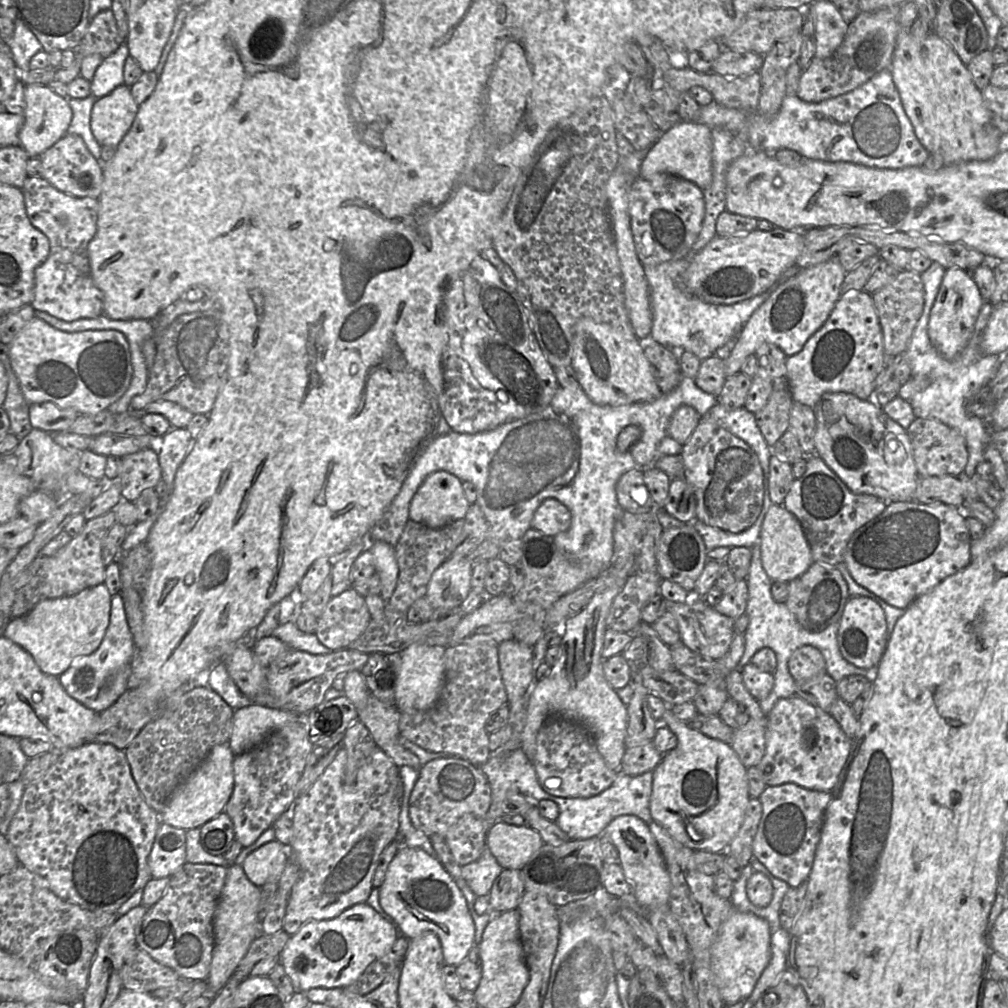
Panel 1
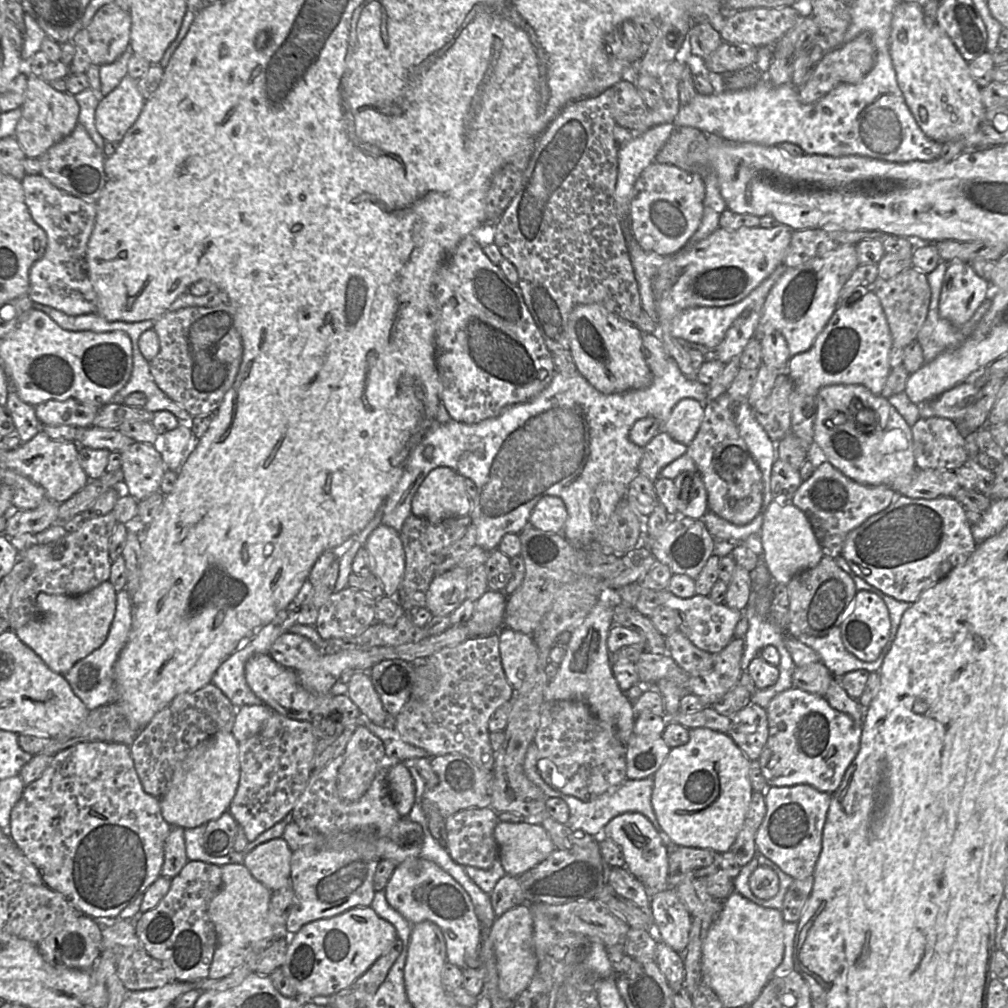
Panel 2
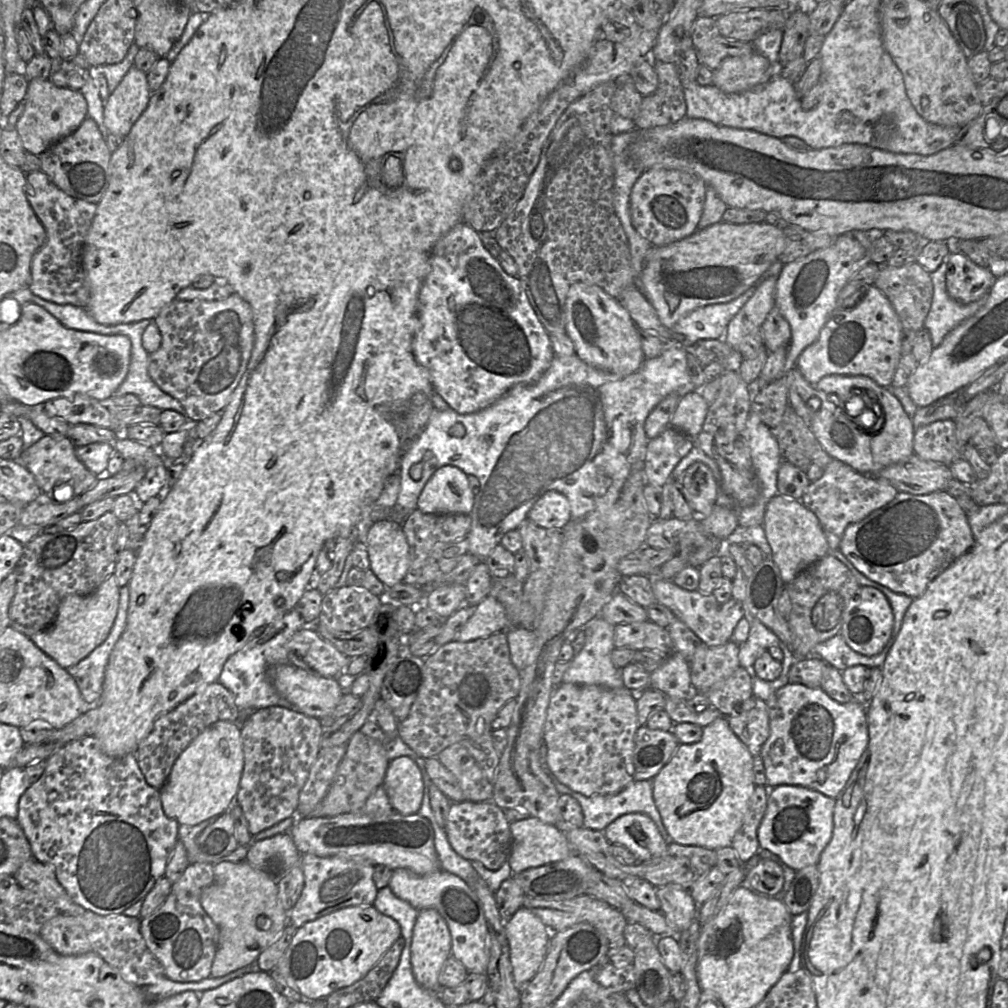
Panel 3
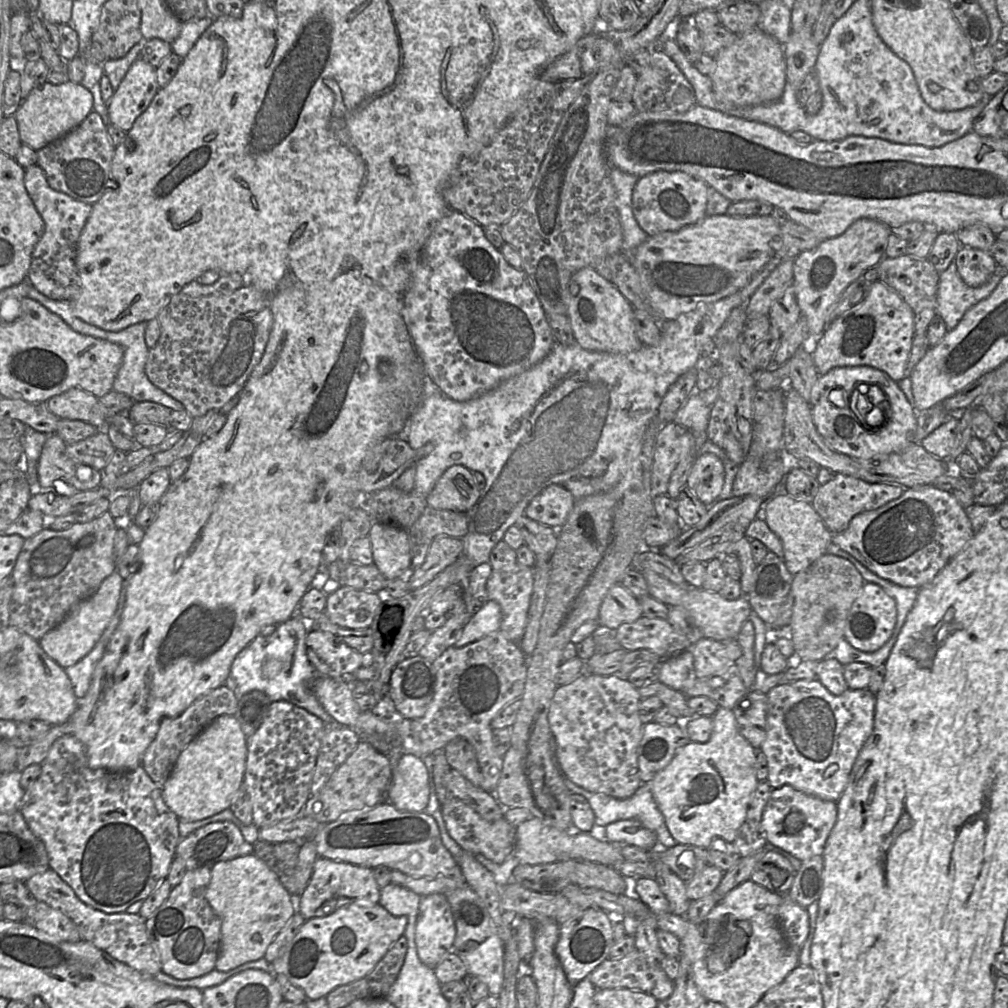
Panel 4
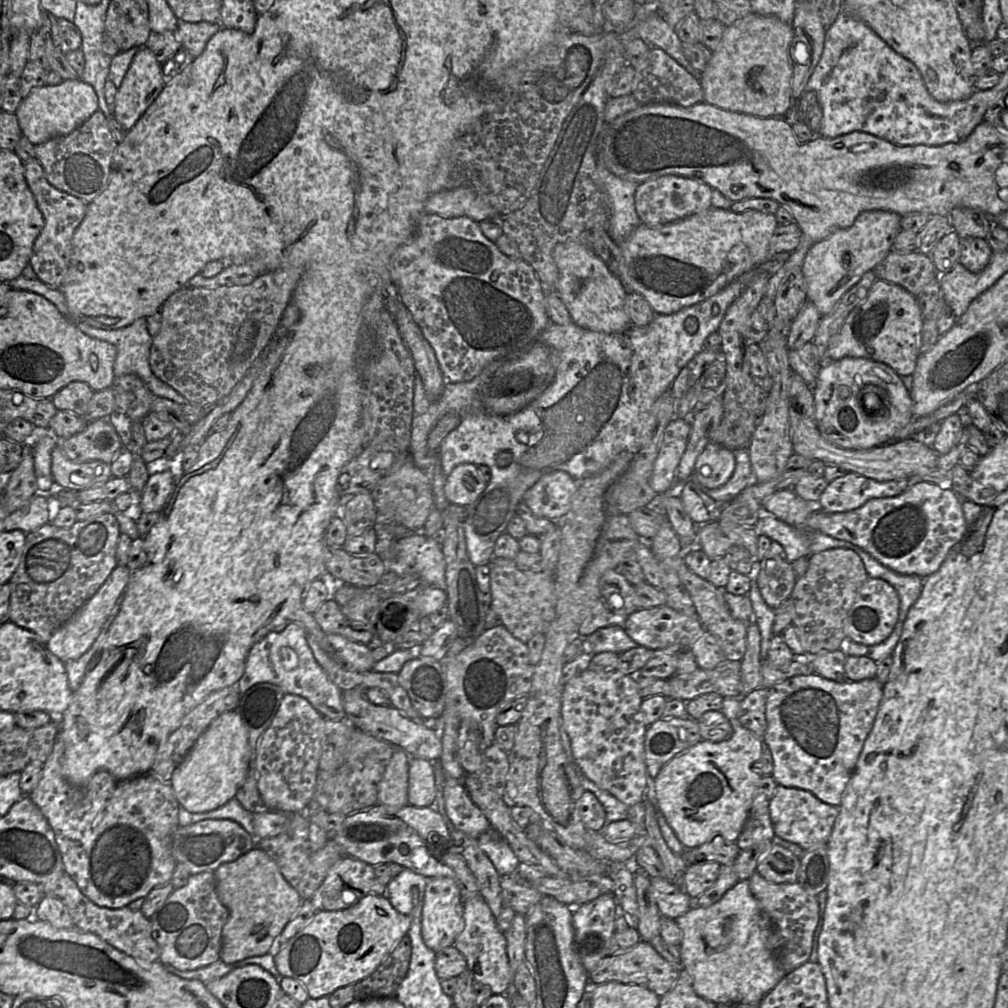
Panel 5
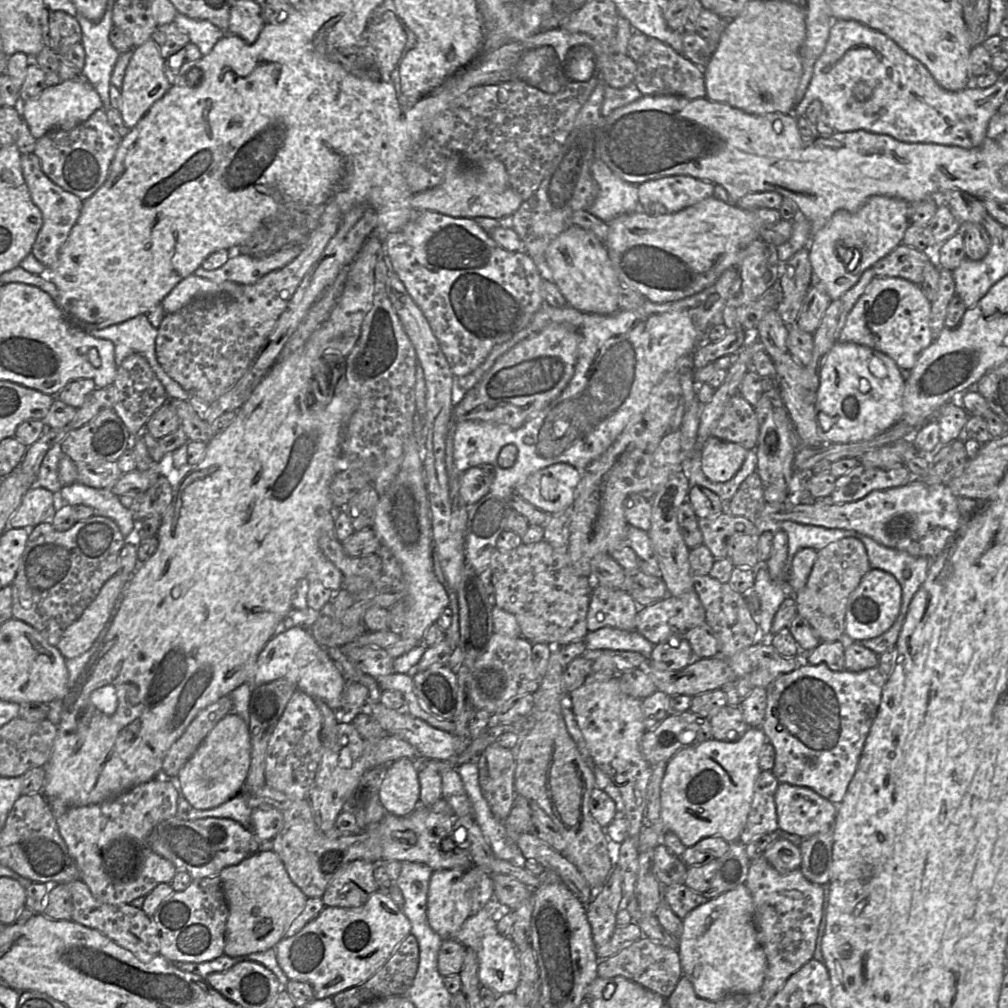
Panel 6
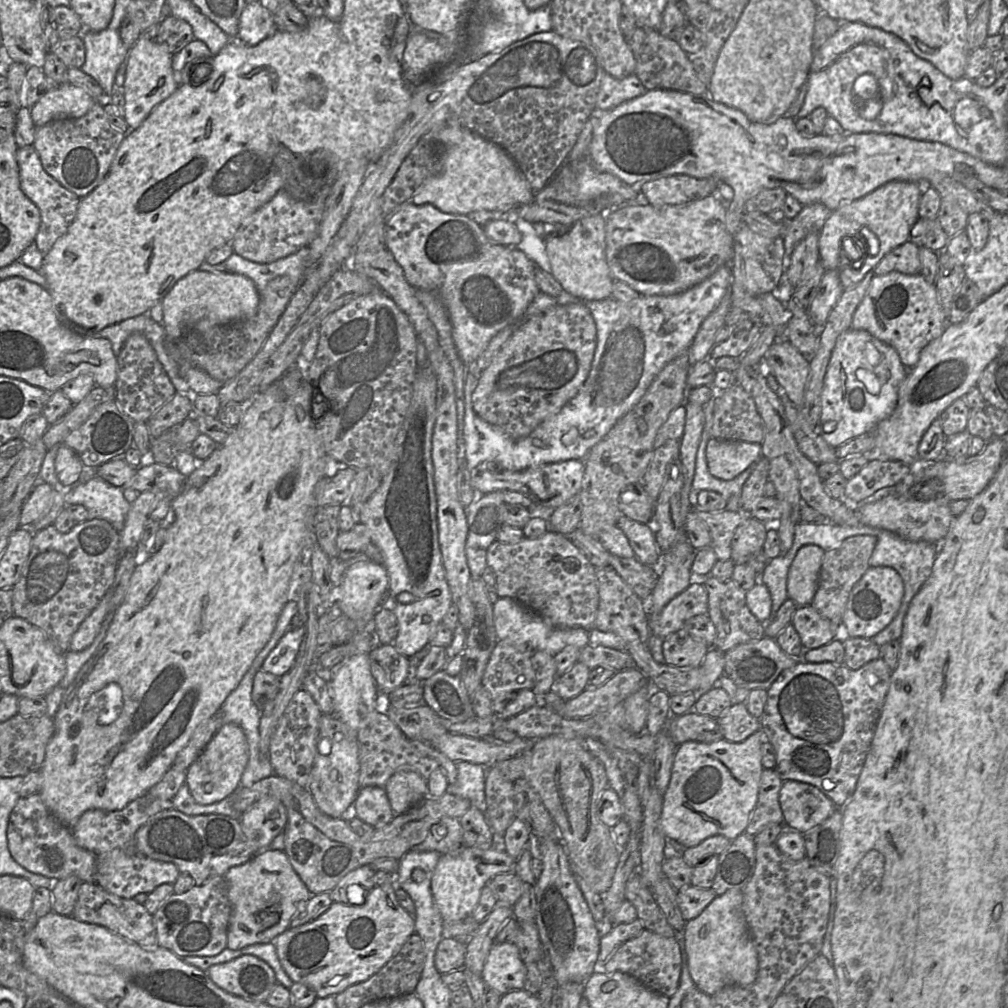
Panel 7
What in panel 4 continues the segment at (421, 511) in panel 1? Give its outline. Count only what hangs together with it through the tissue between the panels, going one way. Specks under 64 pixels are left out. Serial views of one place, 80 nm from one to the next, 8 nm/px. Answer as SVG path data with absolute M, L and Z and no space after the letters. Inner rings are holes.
M453 465L438 479L426 501L427 506L434 509L467 513L480 493L473 472L465 466Z

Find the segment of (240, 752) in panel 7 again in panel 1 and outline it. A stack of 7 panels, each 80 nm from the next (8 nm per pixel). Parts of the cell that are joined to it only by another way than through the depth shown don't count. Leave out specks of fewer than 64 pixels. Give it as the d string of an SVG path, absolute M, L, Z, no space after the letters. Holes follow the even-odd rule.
M229 743L214 746L200 765L172 793L160 814L161 821L190 830L200 828L224 811L234 787L234 754Z

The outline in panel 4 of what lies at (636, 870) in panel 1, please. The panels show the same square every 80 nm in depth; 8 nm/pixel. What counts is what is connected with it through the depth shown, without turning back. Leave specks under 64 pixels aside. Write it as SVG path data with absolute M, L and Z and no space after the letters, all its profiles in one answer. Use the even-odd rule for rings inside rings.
M633 819L608 824L603 829L603 837L610 842L637 846L647 852L658 844L656 834Z

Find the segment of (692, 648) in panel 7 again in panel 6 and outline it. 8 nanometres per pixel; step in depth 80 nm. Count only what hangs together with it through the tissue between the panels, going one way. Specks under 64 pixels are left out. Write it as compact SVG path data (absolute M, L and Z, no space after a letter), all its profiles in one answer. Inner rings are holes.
M673 635L667 642L655 645L649 661L659 670L681 670L694 659L689 641L683 635Z

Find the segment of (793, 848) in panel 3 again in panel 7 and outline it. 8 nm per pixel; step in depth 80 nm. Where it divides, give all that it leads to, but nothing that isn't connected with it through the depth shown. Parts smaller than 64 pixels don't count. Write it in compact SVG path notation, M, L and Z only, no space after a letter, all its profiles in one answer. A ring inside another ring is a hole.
M785 781L779 792L783 824L804 834L821 824L836 809L817 787L799 781Z

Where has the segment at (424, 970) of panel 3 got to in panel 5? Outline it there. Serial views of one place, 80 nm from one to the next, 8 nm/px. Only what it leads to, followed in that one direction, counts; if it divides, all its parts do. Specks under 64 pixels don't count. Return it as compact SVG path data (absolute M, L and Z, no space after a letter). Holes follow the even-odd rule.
M452 878L427 880L421 911L421 936L435 953L453 945L462 931L463 900L459 886Z

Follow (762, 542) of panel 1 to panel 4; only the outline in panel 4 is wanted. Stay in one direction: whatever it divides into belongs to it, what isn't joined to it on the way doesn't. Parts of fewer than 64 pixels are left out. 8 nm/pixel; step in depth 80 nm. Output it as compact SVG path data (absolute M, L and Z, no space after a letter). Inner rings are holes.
M785 492L777 493L765 501L763 521L780 540L784 563L793 576L825 554L826 548L832 542L833 534L826 528L811 503L797 500Z

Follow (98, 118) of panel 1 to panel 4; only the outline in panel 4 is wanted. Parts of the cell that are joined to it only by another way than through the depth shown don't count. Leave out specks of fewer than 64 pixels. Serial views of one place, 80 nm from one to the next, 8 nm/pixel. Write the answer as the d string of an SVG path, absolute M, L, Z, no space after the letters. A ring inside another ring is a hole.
M139 53L108 102L110 123L128 132L159 88L156 68L143 60Z

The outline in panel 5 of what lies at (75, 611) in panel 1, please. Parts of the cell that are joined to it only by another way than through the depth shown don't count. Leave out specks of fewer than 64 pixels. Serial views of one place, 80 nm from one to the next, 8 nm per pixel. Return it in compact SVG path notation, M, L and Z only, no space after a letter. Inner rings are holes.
M117 565L98 591L65 622L46 643L47 649L63 663L80 658L97 639L118 598L123 595L132 571Z

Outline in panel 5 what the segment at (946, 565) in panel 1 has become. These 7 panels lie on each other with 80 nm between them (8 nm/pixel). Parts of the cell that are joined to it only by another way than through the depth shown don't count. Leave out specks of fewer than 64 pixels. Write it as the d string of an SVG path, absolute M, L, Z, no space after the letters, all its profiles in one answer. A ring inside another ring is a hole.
M909 481L909 486L901 494L872 498L859 508L847 512L828 513L817 508L809 515L805 526L810 530L852 543L898 573L917 575L923 579L939 569L950 550L968 531L962 499L950 487L940 487L926 481Z

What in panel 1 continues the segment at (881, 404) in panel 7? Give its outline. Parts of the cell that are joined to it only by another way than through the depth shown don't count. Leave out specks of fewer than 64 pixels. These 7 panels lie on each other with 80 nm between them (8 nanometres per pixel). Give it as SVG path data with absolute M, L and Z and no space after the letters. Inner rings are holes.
M844 392L825 393L815 405L814 412L815 453L853 493L874 495L886 503L914 500L919 474L907 430L888 417L883 409L873 402L873 396L869 400L861 400Z

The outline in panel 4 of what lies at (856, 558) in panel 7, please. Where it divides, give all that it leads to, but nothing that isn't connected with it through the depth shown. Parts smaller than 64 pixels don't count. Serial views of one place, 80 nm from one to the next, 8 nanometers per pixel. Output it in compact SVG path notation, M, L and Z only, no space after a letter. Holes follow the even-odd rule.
M825 553L806 569L794 575L790 595L793 597L793 613L789 624L791 639L794 646L796 661L820 661L828 657L829 653L844 637L845 621L848 612L866 582L855 565L843 557Z

